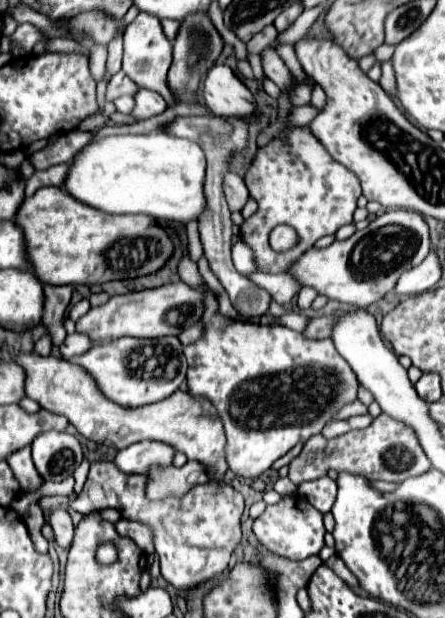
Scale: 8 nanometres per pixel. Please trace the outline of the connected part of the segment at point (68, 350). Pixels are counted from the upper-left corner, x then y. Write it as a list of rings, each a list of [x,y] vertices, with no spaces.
[[[73,333],[73,335],[67,335],[65,341],[63,341],[63,347],[59,347],[59,351],[63,351],[63,359],[71,359],[75,355],[83,355],[87,349],[91,347],[91,341],[87,335],[79,335],[79,333]]]

